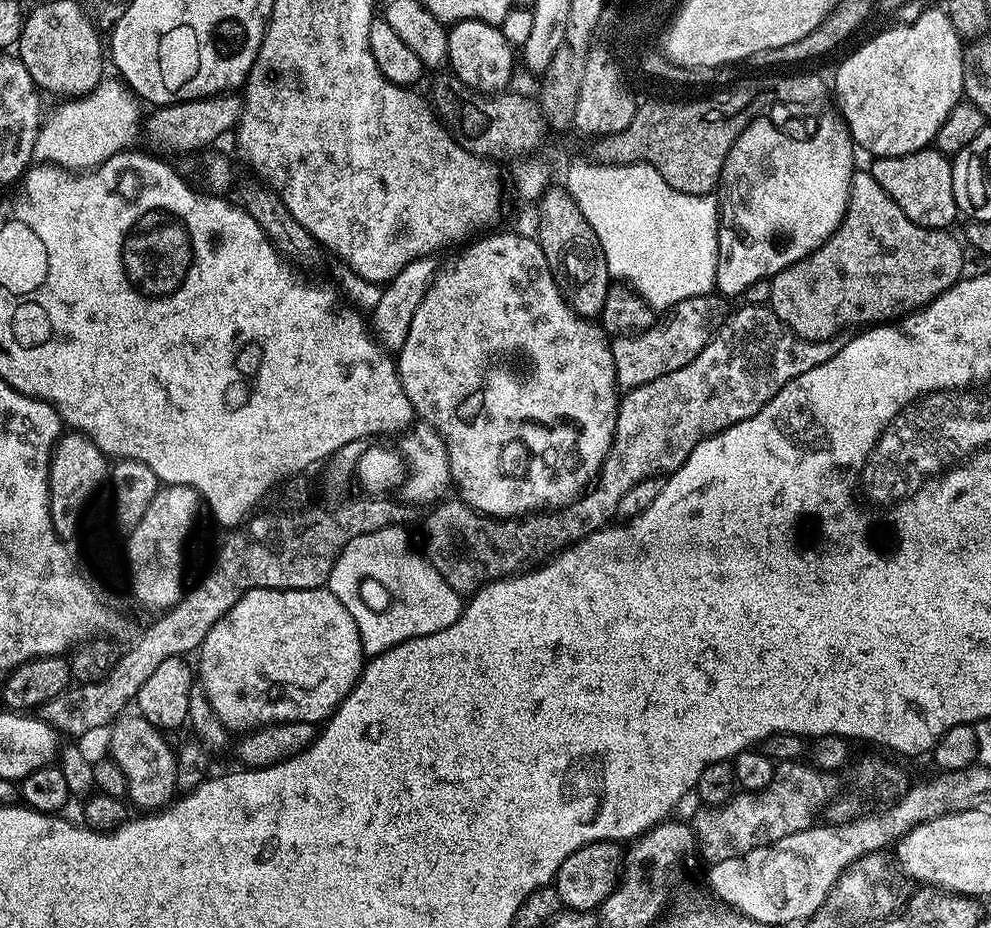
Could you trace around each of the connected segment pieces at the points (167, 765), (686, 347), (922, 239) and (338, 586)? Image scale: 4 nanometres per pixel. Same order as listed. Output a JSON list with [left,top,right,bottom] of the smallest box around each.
[[111,714,177,810],[612,296,716,391],[771,171,966,340],[326,526,465,658]]

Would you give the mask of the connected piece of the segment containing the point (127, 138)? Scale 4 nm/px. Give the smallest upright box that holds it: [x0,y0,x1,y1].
[33,78,141,170]

